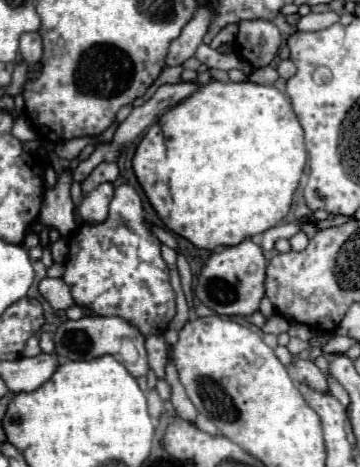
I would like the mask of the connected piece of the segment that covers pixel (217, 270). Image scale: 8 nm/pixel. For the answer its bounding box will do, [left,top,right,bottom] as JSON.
[195,237,267,315]

